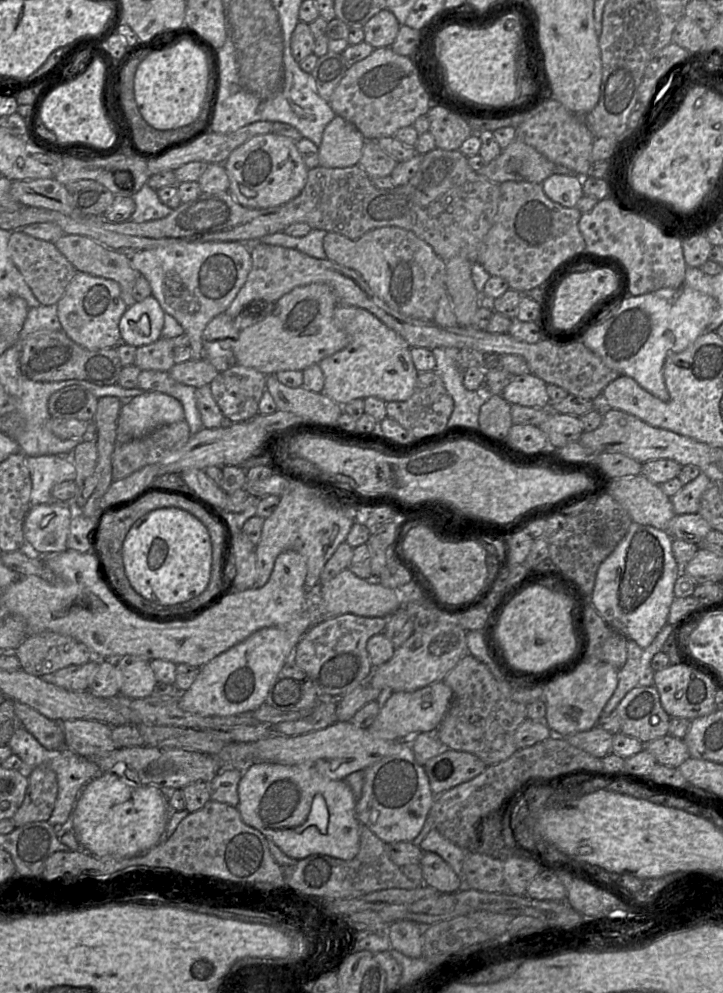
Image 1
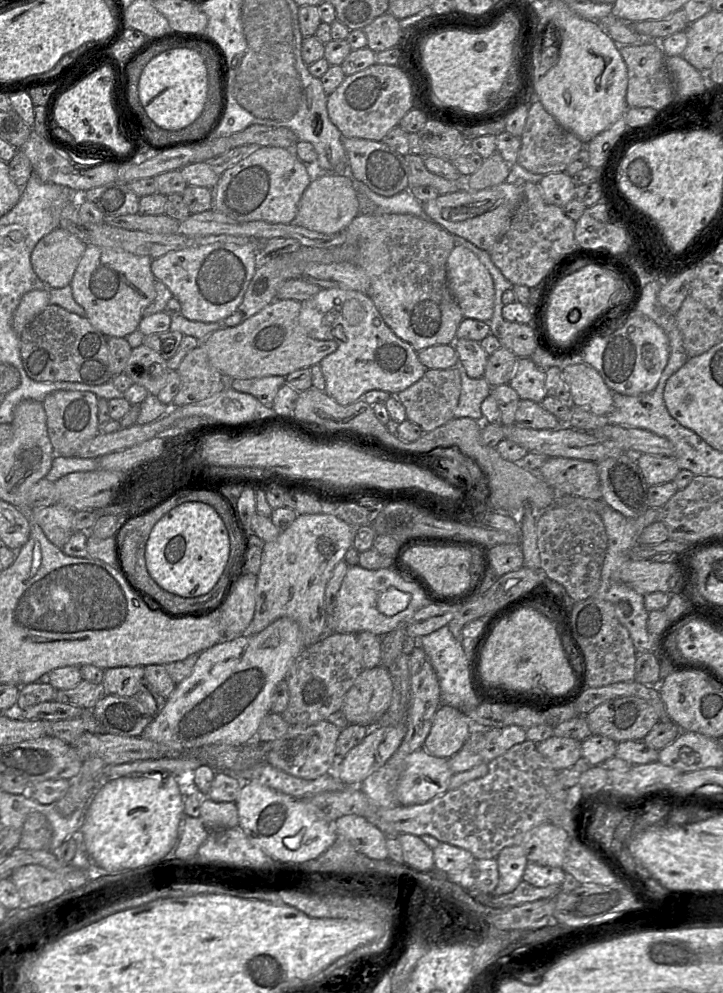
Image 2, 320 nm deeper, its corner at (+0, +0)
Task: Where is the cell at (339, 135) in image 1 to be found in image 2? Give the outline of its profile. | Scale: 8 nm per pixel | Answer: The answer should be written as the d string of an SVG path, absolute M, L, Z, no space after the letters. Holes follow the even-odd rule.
M322 288L302 302L298 322L309 337L337 343L336 351L325 356L319 365L325 378L326 394L340 405L354 403L370 390L396 395L417 382L427 369L412 346L388 327L366 293Z

